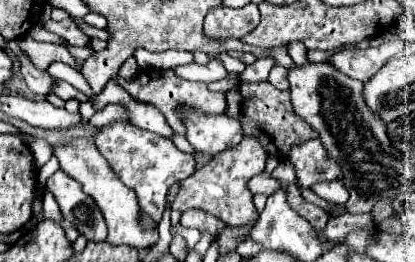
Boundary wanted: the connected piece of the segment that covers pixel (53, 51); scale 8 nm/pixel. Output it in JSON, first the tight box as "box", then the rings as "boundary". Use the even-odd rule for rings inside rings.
{"box":[18,34,76,68],"boundary":[[[24,34],[22,38],[18,38],[18,46],[20,50],[30,58],[30,62],[36,68],[46,68],[50,66],[54,60],[66,62],[70,66],[76,68],[76,60],[70,56],[70,52],[64,46],[56,46],[56,44],[46,44],[46,42],[36,42],[34,38],[30,38],[28,34]]]}

